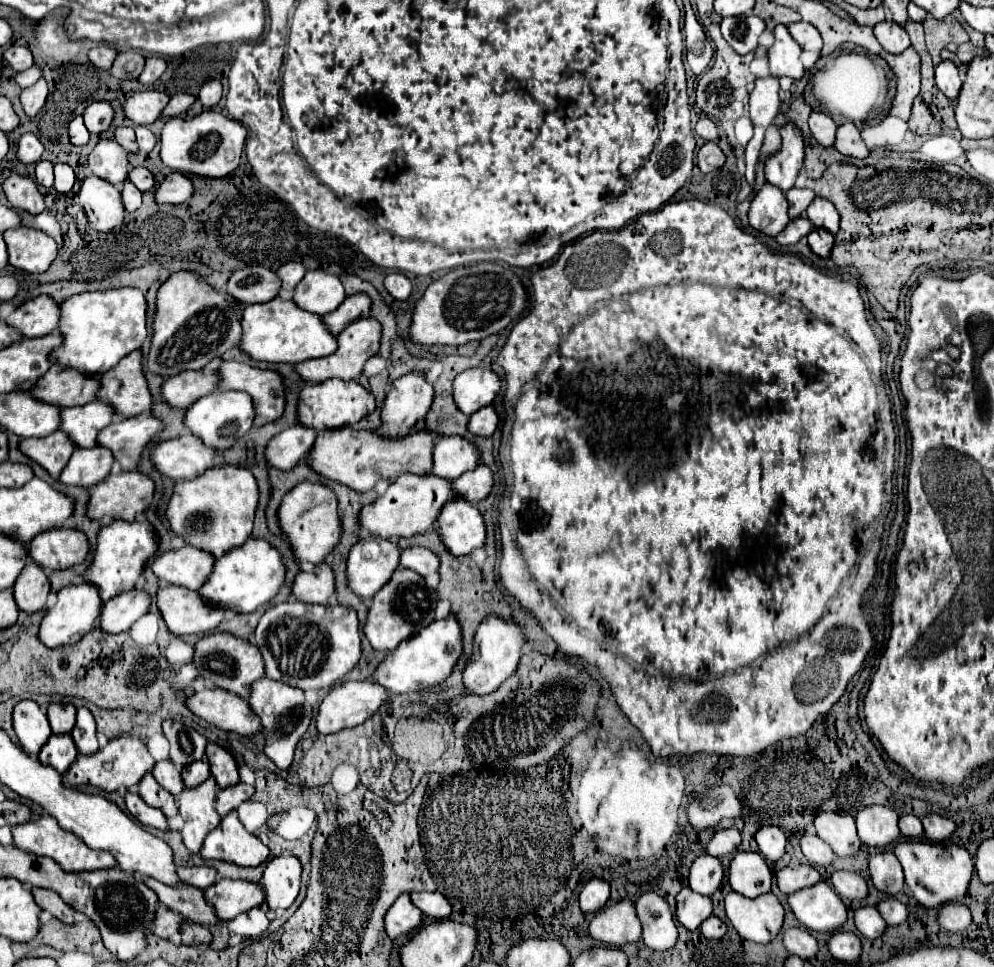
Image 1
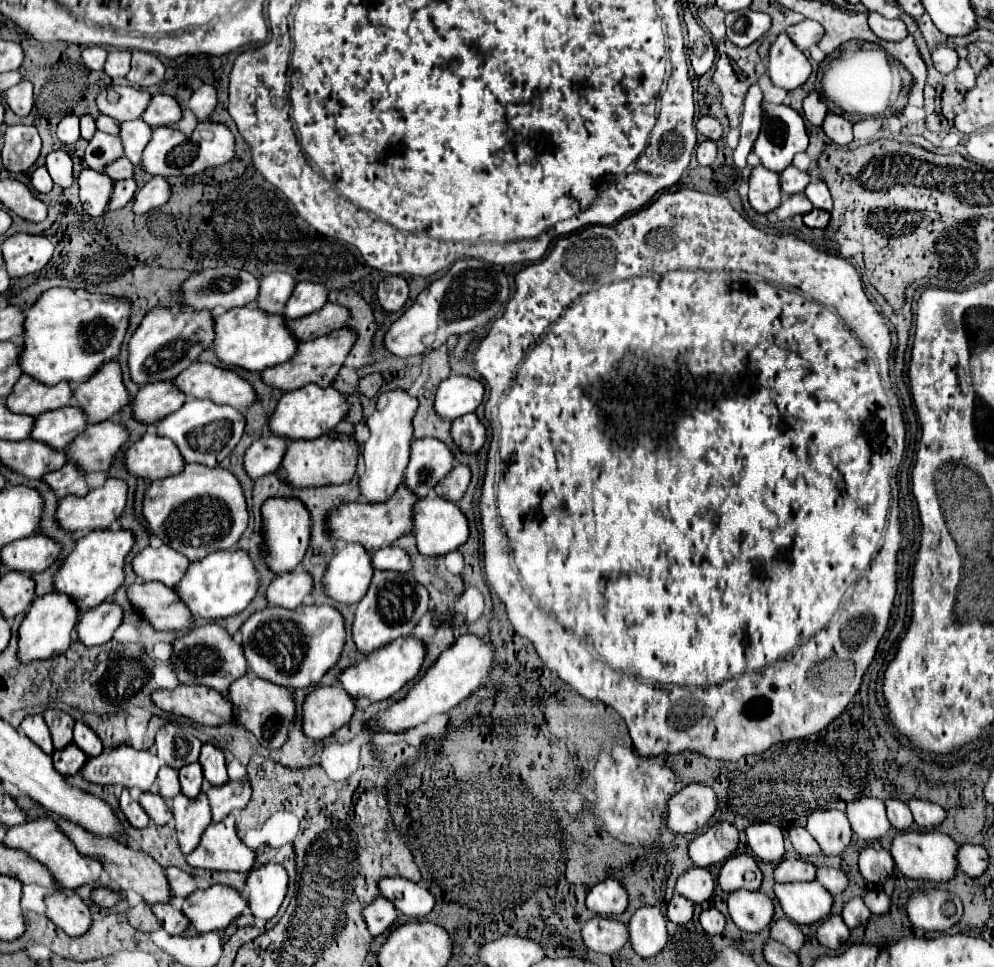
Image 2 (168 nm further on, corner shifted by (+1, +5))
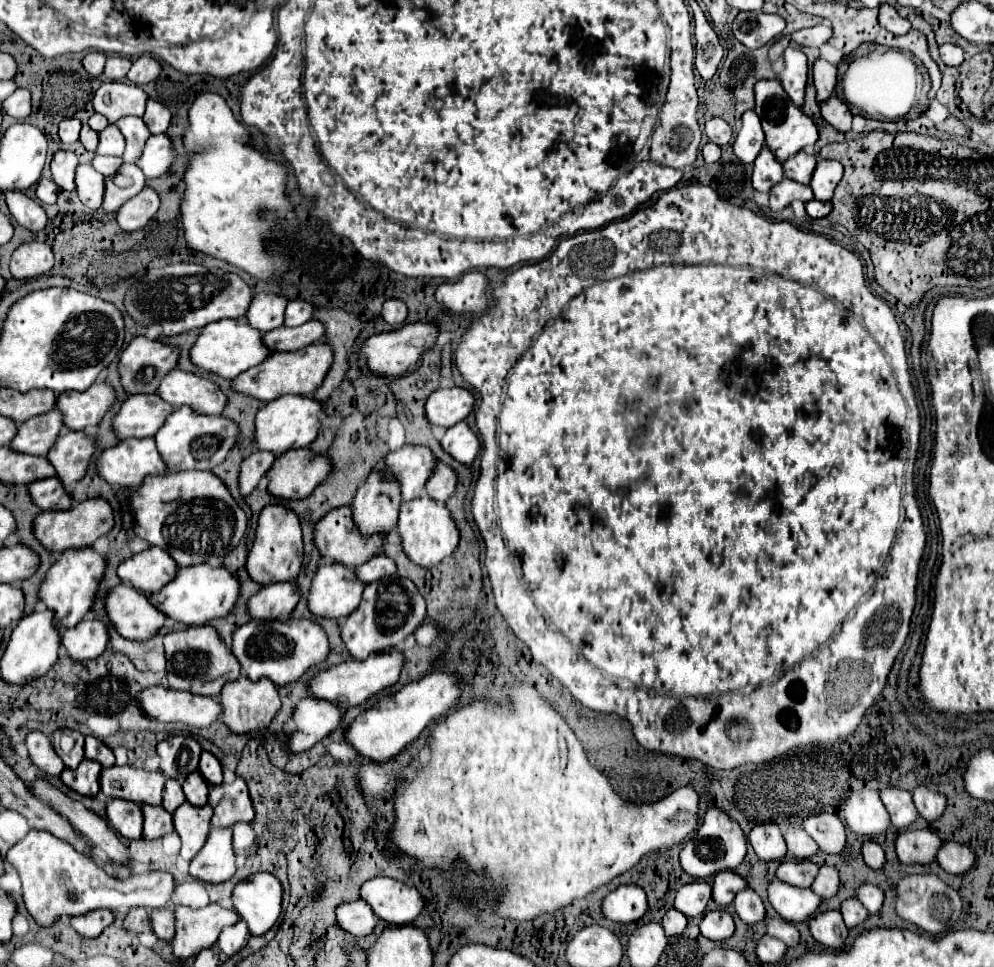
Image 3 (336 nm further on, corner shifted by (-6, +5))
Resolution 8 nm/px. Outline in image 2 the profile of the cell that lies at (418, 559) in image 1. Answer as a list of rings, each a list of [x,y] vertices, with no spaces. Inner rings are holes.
[[[383,547],[377,549],[371,557],[373,569],[383,569],[383,571],[399,571],[405,573],[409,571],[411,563],[409,563],[409,555],[405,555],[405,551],[401,551],[399,547]]]

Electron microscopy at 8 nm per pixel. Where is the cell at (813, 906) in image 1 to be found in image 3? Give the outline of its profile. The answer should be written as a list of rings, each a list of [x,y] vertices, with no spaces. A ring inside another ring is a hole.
[[[774,879],[770,883],[768,899],[770,899],[772,907],[786,921],[792,921],[792,923],[800,923],[800,921],[810,919],[824,901],[824,899],[820,899],[820,895],[812,893],[812,889],[792,887],[788,883],[782,883],[780,879]]]

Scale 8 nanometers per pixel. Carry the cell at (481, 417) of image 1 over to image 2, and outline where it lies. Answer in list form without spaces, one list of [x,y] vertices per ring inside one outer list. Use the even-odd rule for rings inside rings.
[[[475,413],[457,417],[451,423],[453,443],[465,453],[477,453],[485,443],[485,427],[479,423]]]

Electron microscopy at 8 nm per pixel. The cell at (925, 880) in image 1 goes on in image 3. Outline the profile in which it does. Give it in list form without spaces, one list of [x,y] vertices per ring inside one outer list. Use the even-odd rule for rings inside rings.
[[[928,829],[904,831],[896,839],[896,855],[902,863],[928,865],[928,863],[936,861],[936,851],[940,851],[942,845],[944,845],[944,841]]]

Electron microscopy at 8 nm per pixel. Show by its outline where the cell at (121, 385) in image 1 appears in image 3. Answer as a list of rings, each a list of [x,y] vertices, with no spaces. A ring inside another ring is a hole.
[[[96,381],[88,391],[66,391],[56,399],[56,407],[64,413],[64,423],[72,431],[98,425],[114,403],[116,391],[106,381]]]

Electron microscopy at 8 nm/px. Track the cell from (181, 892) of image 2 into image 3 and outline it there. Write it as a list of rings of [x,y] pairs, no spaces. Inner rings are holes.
[[[30,829],[26,837],[6,853],[6,861],[18,871],[26,909],[40,925],[50,925],[58,915],[84,915],[100,907],[166,907],[176,889],[176,879],[166,871],[148,871],[142,875],[130,875],[126,881],[118,881],[106,875],[106,871],[90,857],[78,853],[70,843],[52,837],[48,831],[36,829]]]

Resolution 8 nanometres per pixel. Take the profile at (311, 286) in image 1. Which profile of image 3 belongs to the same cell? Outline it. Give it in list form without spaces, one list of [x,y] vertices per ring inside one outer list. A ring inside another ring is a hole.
[[[294,299],[286,307],[286,321],[284,321],[284,325],[286,327],[304,325],[304,323],[308,323],[312,319],[312,313],[314,313],[314,305],[310,301],[302,303],[302,299]]]

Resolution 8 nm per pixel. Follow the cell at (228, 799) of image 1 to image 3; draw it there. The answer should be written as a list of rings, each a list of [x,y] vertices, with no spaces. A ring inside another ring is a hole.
[[[236,777],[230,785],[214,785],[208,793],[208,803],[214,809],[212,825],[214,827],[228,827],[238,821],[252,821],[254,807],[248,795],[248,785],[242,777]]]

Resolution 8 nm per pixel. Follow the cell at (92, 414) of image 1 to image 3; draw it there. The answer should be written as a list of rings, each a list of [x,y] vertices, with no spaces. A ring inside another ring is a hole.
[[[52,409],[44,415],[36,415],[22,425],[18,425],[18,435],[12,439],[10,447],[20,453],[46,455],[56,443],[56,435],[64,429],[64,417],[60,409]]]

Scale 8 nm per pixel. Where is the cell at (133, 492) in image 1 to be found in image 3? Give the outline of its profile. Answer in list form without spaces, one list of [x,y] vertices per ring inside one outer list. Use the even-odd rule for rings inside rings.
[[[104,497],[80,501],[66,511],[42,511],[34,519],[34,533],[36,533],[38,541],[52,551],[64,551],[64,549],[70,549],[70,547],[88,547],[100,535],[108,533],[112,527],[114,527],[112,505]]]

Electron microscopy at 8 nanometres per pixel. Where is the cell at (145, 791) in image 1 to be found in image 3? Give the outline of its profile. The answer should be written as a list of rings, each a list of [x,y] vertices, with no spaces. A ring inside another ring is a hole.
[[[142,805],[144,811],[144,837],[146,839],[156,839],[162,837],[164,833],[172,833],[172,813],[164,811],[162,805]]]

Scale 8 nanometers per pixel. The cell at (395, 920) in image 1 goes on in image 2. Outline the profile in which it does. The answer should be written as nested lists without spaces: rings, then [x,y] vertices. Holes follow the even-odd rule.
[[[373,899],[373,903],[369,903],[367,907],[363,907],[361,911],[363,919],[365,919],[365,925],[367,925],[367,931],[377,937],[381,935],[385,929],[389,929],[393,923],[395,923],[395,917],[397,917],[397,909],[393,907],[393,903],[389,903],[387,899]]]

